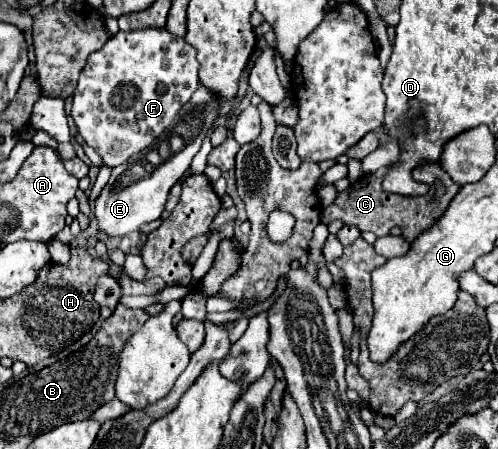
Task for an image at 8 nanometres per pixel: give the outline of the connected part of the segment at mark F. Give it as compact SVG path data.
M166 28L120 30L88 58L88 64L80 74L72 106L72 118L80 136L102 156L106 166L126 162L130 156L152 146L154 140L174 122L182 106L192 98L192 92L198 90L198 70L200 62L196 60L196 48L188 46L184 38L174 36Z

